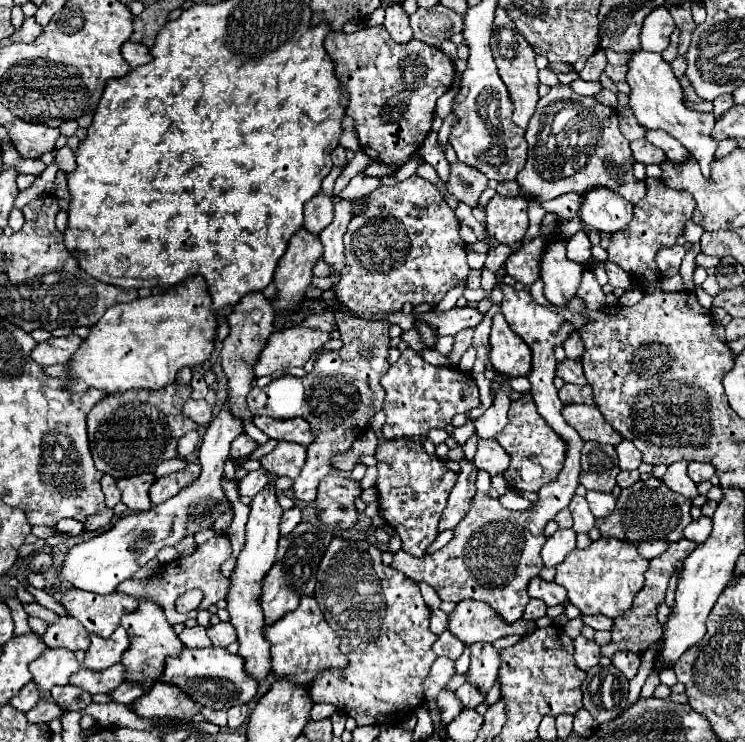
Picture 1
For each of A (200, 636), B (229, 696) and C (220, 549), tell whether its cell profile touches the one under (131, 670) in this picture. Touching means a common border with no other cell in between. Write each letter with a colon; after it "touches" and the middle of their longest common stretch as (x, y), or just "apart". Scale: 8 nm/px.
A: touches (180, 641)
B: touches (166, 664)
C: touches (160, 607)

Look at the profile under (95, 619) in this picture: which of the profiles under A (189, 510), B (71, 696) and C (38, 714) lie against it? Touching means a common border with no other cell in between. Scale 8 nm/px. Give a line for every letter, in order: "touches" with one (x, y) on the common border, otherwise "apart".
A: touches (87, 591)
B: apart
C: apart

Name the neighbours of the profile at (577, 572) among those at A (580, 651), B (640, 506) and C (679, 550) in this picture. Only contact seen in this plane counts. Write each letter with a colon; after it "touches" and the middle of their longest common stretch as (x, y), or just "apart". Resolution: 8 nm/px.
A: apart
B: touches (629, 542)
C: touches (637, 593)

